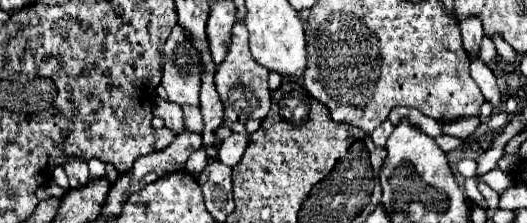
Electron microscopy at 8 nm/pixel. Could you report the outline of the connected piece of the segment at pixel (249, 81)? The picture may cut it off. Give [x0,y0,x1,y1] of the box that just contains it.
[216,22,270,122]

